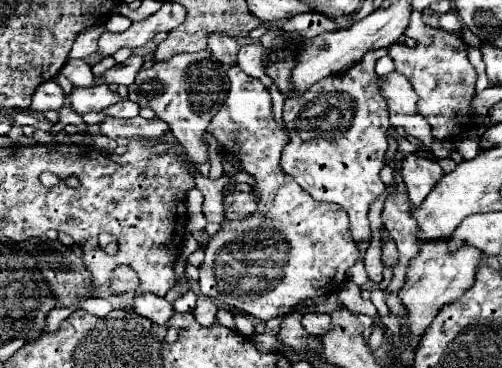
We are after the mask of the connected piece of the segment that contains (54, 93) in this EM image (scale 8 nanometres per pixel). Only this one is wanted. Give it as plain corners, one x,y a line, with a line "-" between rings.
50,79
50,81
44,81
42,85
38,85
36,93
32,95
32,105
30,109
32,111
60,111
62,105
66,103
66,95
62,93
60,85

